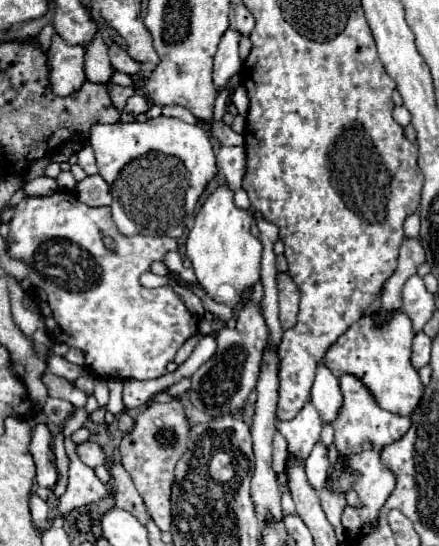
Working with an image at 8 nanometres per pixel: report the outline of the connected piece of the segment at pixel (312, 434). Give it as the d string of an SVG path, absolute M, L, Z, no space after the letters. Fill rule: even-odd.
M310 399L306 401L306 405L300 409L300 413L292 421L276 423L276 429L288 441L288 451L296 453L296 457L300 457L300 459L308 457L314 443L318 443L320 427L322 427L320 413L316 411L316 407L312 405Z

